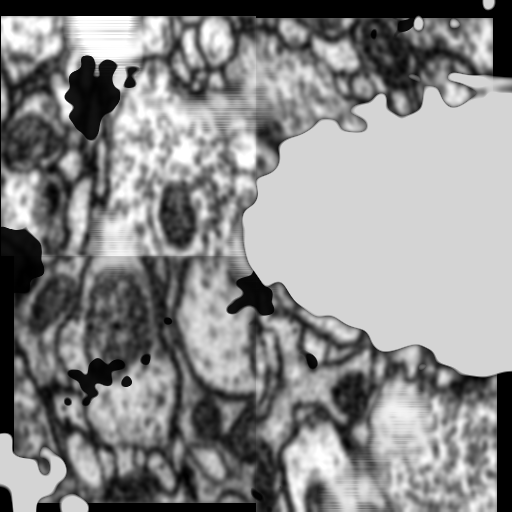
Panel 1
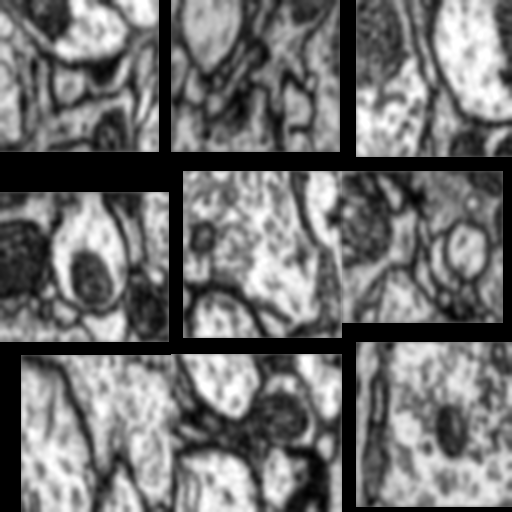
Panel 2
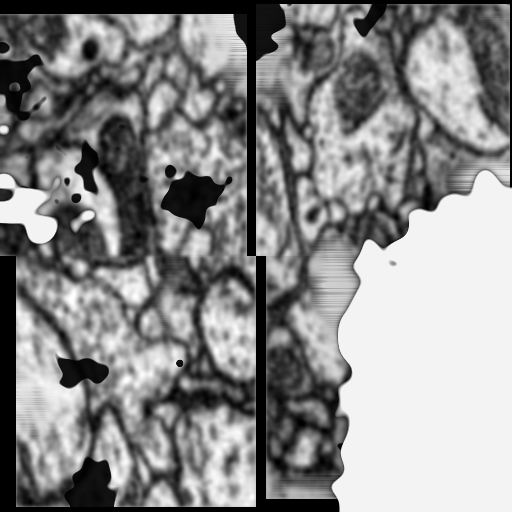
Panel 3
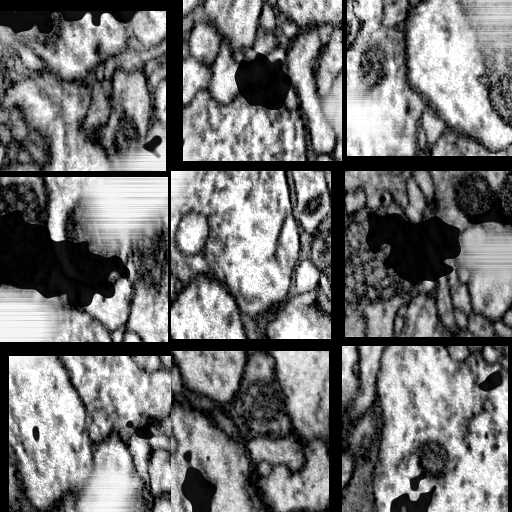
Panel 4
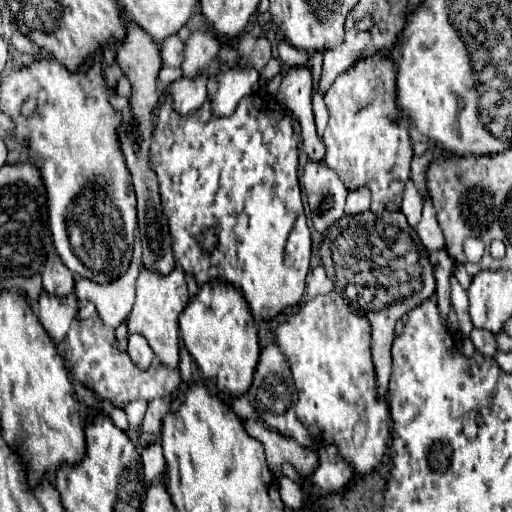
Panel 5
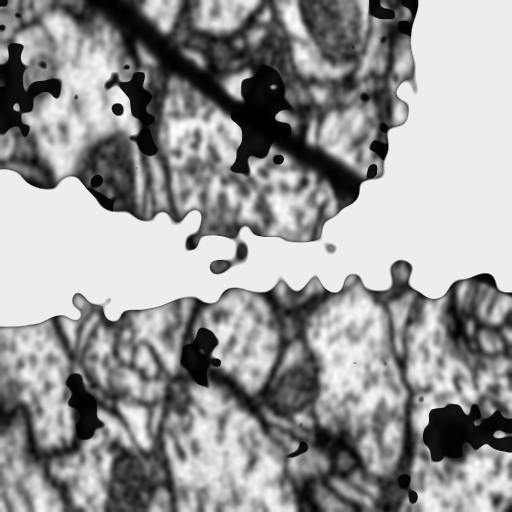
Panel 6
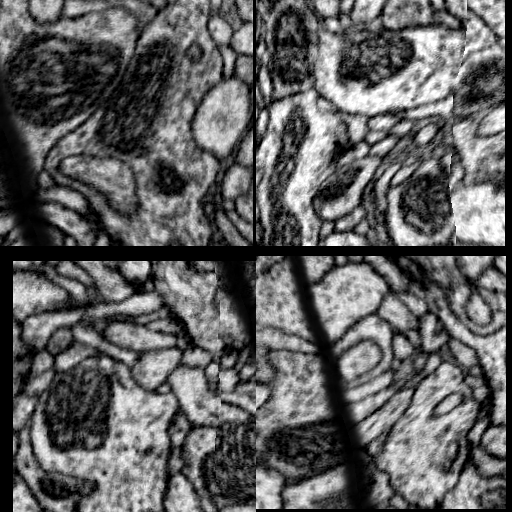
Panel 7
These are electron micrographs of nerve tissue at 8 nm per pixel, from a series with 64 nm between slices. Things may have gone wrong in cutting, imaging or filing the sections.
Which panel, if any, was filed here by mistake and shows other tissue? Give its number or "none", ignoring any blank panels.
7

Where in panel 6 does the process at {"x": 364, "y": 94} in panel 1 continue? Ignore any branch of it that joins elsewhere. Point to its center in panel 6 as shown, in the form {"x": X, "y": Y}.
{"x": 145, "y": 362}

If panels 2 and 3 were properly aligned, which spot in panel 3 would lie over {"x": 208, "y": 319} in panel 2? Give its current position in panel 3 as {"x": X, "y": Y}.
{"x": 216, "y": 305}

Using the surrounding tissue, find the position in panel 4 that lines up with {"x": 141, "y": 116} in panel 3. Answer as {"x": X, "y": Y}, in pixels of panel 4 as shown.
{"x": 144, "y": 112}

